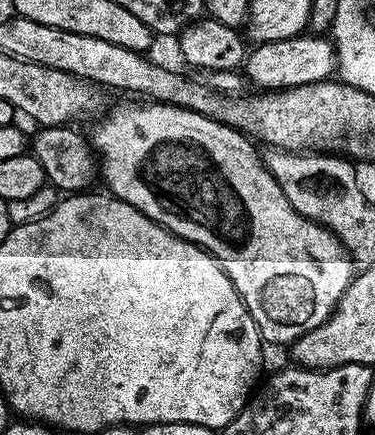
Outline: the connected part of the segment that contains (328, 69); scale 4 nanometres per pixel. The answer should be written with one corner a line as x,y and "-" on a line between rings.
302,33
283,41
258,43
246,54
243,64
245,78
254,88
265,93
326,82
336,69
337,57
333,40
321,33

